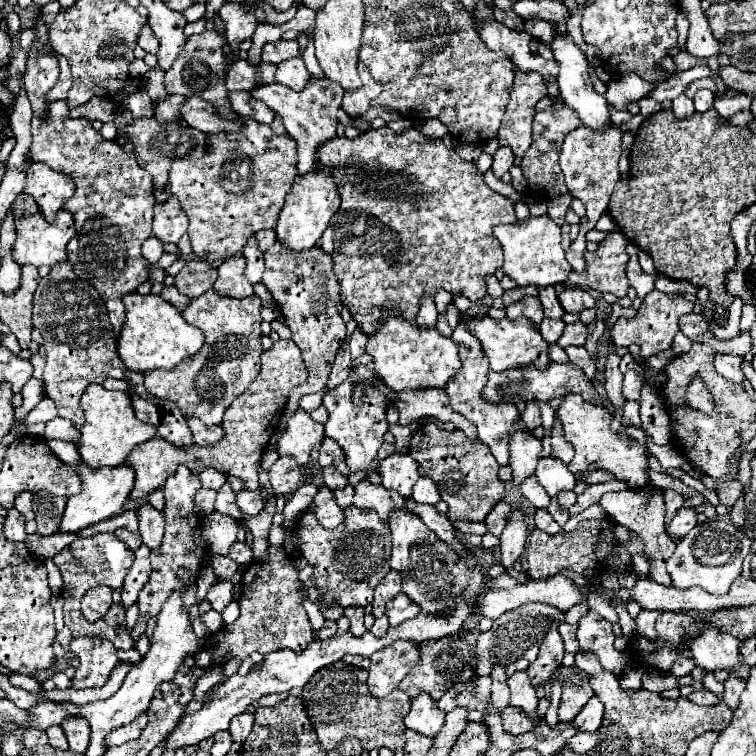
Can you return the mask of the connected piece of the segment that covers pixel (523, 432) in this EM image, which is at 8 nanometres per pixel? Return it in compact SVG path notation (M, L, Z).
M524 421L516 423L514 433L510 435L510 461L512 461L512 471L514 471L514 487L520 487L520 483L534 475L536 461L540 459L542 451L542 441L532 435L532 431L526 427Z

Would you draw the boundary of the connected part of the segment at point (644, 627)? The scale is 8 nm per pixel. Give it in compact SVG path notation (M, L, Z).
M640 611L636 623L638 623L638 633L644 635L646 639L650 641L658 641L658 633L656 633L656 619L660 617L662 613L656 613L656 611Z

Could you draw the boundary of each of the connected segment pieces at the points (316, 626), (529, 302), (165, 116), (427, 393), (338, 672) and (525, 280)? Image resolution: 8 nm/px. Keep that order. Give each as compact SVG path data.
M309 599L303 601L303 606L306 609L309 621L312 625L314 631L314 638L317 639L317 634L322 628L326 619L322 615L321 611L318 609L318 606L312 603Z
M522 297L520 301L514 301L506 307L506 315L510 319L518 319L518 317L526 317L530 321L534 321L536 327L540 327L544 313L538 297Z
M168 95L164 101L156 103L156 117L160 117L160 121L172 121L172 119L178 119L178 109L180 105L184 103L186 97L176 97L176 95Z
M428 387L428 389L406 389L400 391L396 397L396 409L400 413L400 425L408 425L424 415L436 417L438 421L452 421L458 429L462 429L470 439L476 439L476 425L468 419L460 417L458 413L450 411L448 397L444 389Z
M338 661L328 669L320 669L320 673L316 673L316 677L312 677L304 687L302 701L324 749L332 749L344 737L360 739L364 751L380 747L388 747L392 751L404 749L404 717L410 709L410 697L400 689L392 691L384 699L372 697L366 687L364 669L352 669L352 665L344 665L344 661Z
M526 217L522 221L510 223L510 225L496 225L494 227L494 237L502 245L504 251L504 273L518 283L518 287L526 285L536 285L536 287L550 287L550 285L560 285L572 267L568 265L564 257L564 249L560 245L560 227L548 217Z

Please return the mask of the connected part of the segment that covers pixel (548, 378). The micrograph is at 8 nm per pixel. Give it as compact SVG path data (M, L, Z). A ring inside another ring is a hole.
M550 363L546 369L536 369L532 365L524 365L524 367L512 367L506 369L502 373L488 373L488 383L484 385L484 393L482 399L488 403L514 403L520 407L520 403L524 401L532 401L532 399L540 399L540 401L550 401L554 397L562 397L566 393L580 393L584 397L584 401L596 403L600 405L600 397L592 385L592 381L588 381L582 373L580 367L572 365L572 363Z

